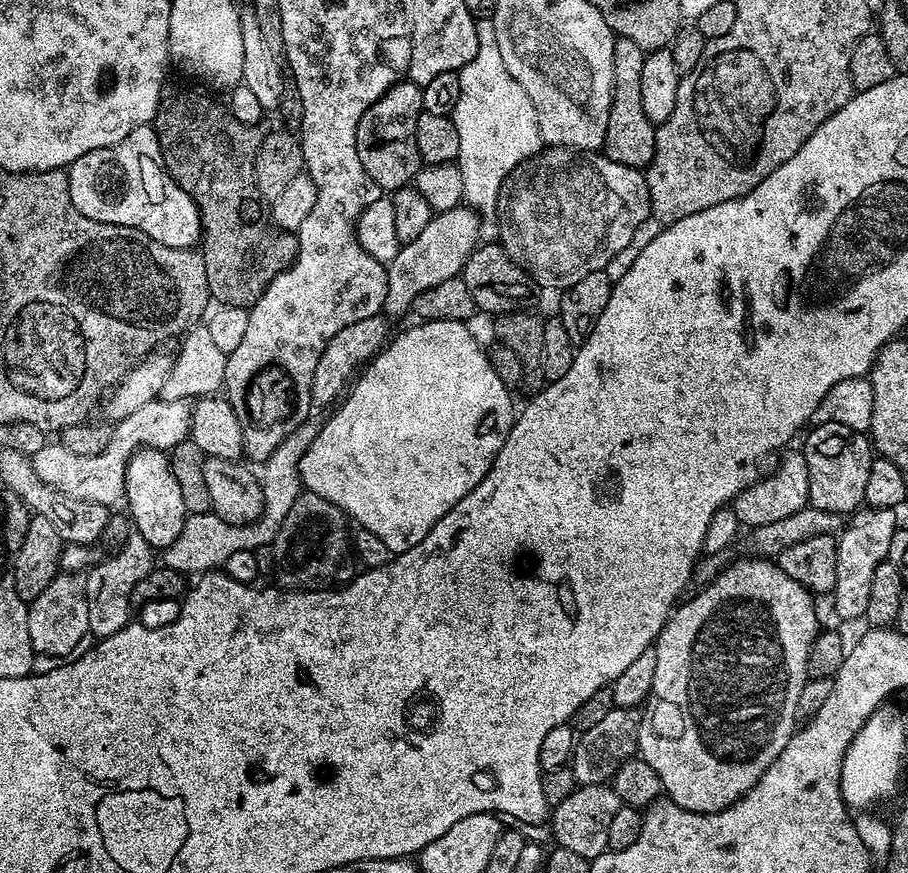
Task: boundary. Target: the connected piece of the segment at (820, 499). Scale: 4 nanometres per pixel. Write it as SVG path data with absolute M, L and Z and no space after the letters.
M826 422L815 425L803 440L806 474L810 478L809 505L818 510L841 514L849 514L848 512L854 511L856 507L861 507L864 504L866 481L874 459L874 445L871 439L865 433L850 430L850 426Z

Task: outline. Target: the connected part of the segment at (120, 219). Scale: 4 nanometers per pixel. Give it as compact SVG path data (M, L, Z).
M140 124L122 142L82 154L67 169L70 198L76 209L94 222L142 230L154 242L175 248L196 248L201 243L199 207L176 184L164 167L162 150L152 124Z

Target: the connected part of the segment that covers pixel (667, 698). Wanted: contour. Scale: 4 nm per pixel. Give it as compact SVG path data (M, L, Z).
M733 559L727 568L699 589L700 593L697 596L690 597L689 595L668 617L654 645L658 654L658 663L654 669L654 686L646 701L646 718L641 719L638 730L636 743L638 756L639 759L647 762L650 770L654 770L654 774L658 774L663 795L691 812L726 810L731 804L742 799L759 782L760 775L768 769L770 762L774 762L774 758L778 758L778 754L782 754L786 742L790 742L793 732L797 731L798 694L802 694L802 686L810 679L808 655L818 631L816 612L812 606L813 593L803 588L794 578L790 578L790 574L783 572L775 559L744 559L748 560Z

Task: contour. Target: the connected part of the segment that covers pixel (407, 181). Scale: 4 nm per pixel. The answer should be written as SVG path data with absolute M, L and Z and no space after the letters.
M403 79L386 90L386 94L382 94L382 98L378 98L378 102L374 102L366 114L362 114L362 122L358 122L358 159L366 169L366 174L370 174L370 178L374 178L374 182L385 193L391 194L397 188L409 187L420 173L422 161L418 154L416 127L424 111L423 93L421 85Z

